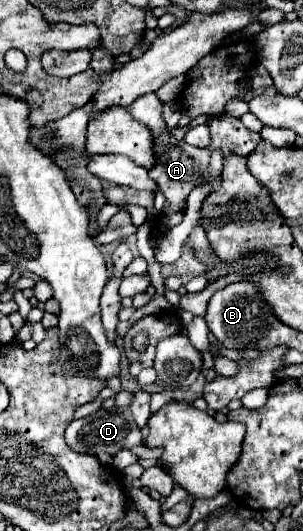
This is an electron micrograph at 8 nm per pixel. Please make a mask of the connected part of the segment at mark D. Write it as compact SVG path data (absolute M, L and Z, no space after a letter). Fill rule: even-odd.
M108 408L108 410L98 410L86 418L80 418L80 420L74 420L66 426L66 432L64 432L64 438L66 438L66 444L76 450L76 452L84 452L84 454L92 454L92 456L98 456L102 452L114 456L118 454L120 450L126 448L132 448L132 446L138 446L142 444L142 434L140 434L140 428L136 428L136 424L132 424L132 416L128 412L128 408Z

